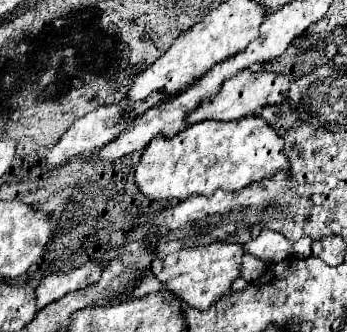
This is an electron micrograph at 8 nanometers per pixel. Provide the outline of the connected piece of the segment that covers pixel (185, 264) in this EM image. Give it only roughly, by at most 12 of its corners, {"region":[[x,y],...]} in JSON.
{"region":[[239,243],[155,257],[153,275],[207,311],[241,277]]}

